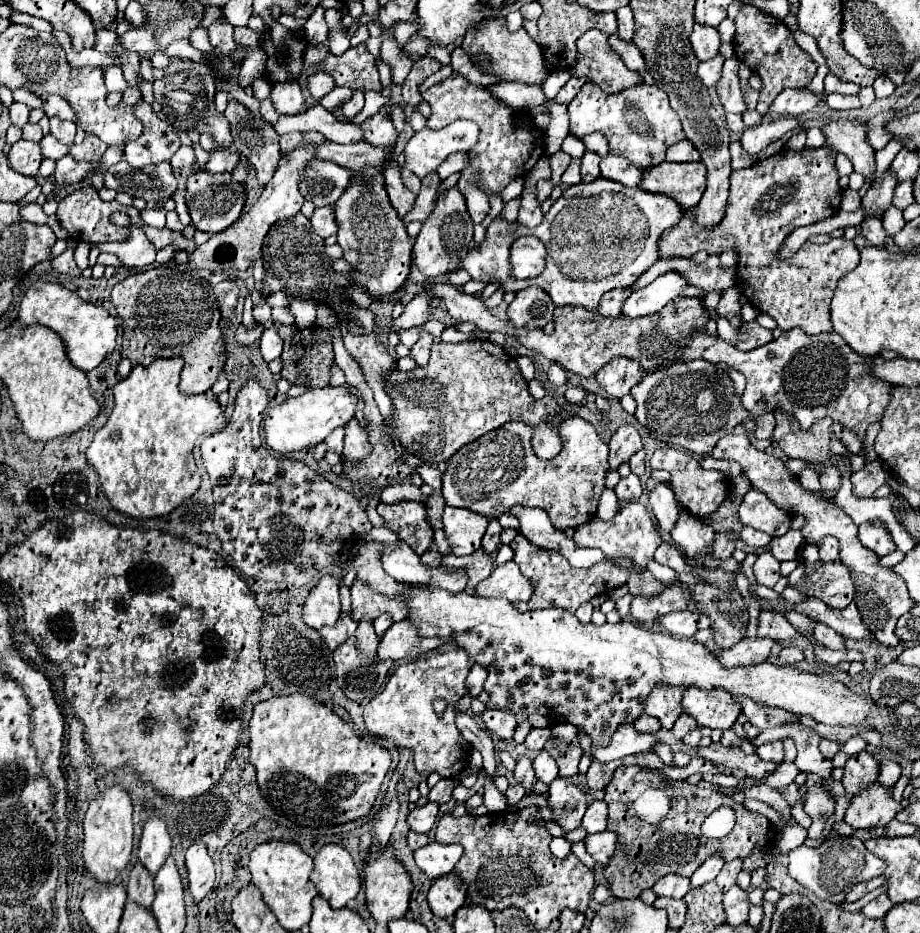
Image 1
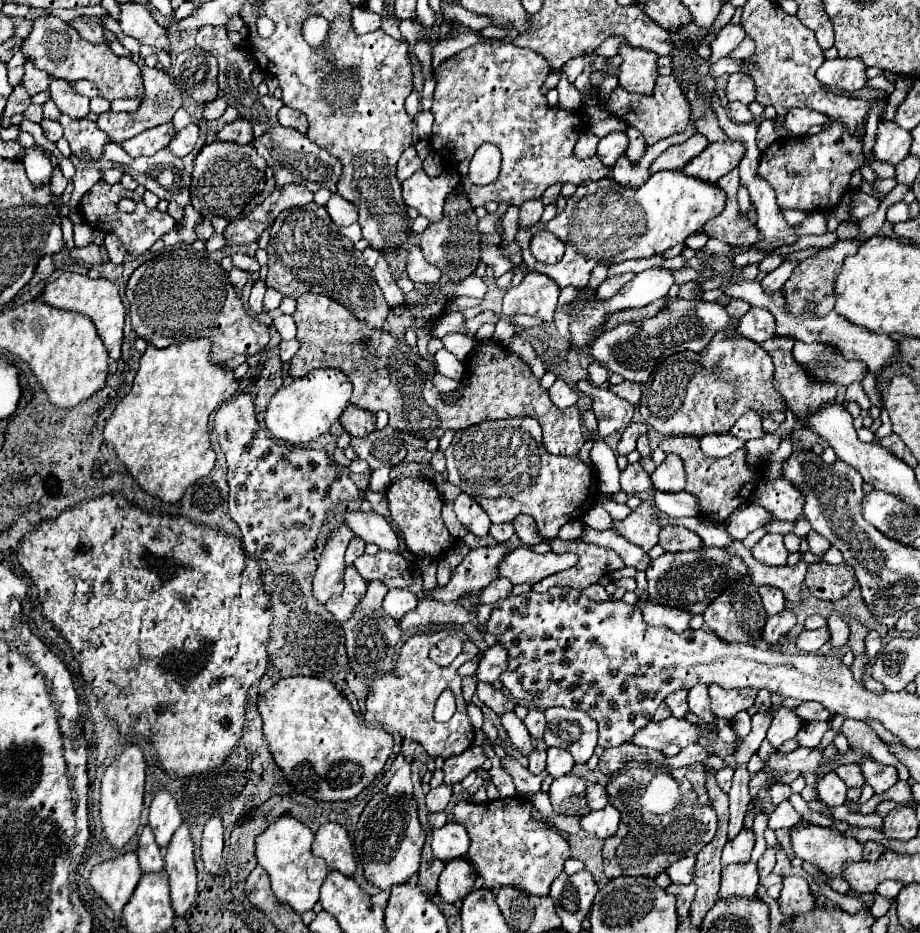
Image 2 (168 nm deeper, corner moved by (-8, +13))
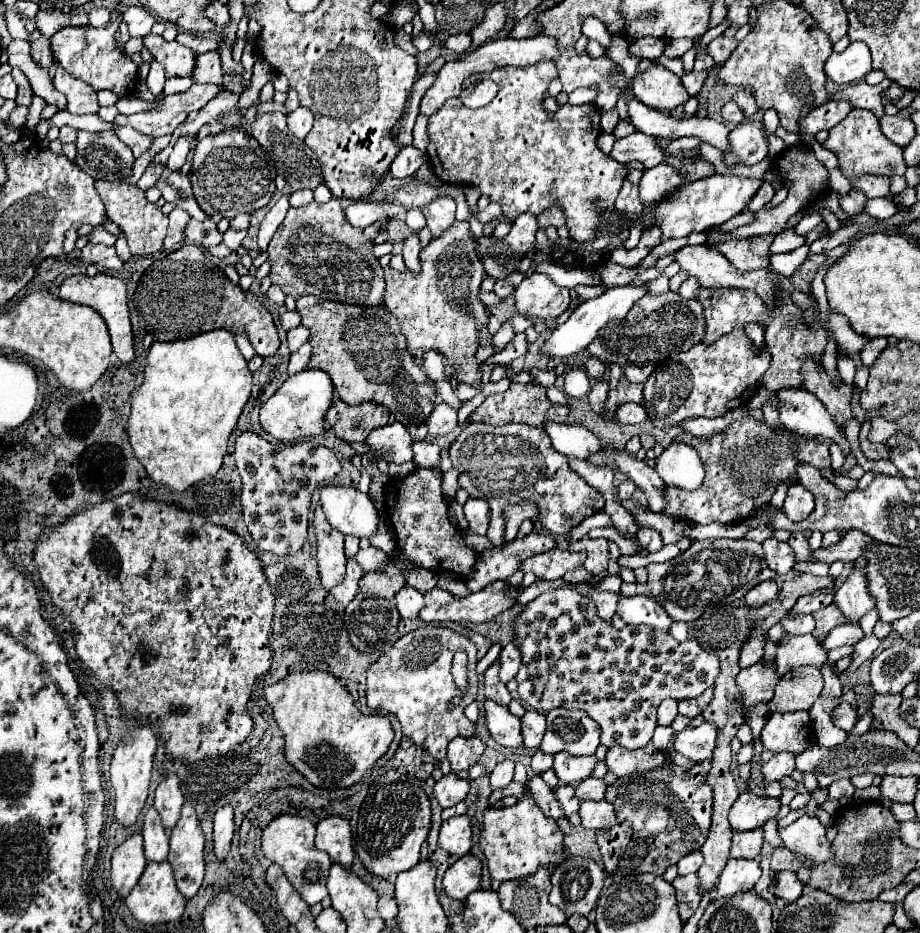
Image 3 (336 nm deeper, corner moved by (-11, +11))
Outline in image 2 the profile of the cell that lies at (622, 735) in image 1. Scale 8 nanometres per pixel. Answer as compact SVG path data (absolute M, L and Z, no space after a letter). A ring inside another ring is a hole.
M668 717L666 721L660 721L660 723L650 721L644 729L640 729L632 737L632 743L640 747L650 747L650 749L664 749L666 745L676 743L680 749L684 749L692 743L698 743L698 739L700 739L698 725L692 725L686 719Z

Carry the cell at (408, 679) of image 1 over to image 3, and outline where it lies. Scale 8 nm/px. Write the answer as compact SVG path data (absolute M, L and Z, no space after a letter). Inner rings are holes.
M427 625L427 627L421 627L417 631L411 631L407 635L403 635L393 647L389 653L385 653L383 657L379 657L371 669L367 671L367 707L371 711L387 711L391 715L395 715L399 721L401 721L401 727L403 727L403 733L417 745L417 747L423 747L429 751L431 757L435 757L437 761L443 761L447 757L447 745L451 739L455 737L473 737L475 735L475 723L471 723L465 715L463 715L463 709L475 701L475 695L477 695L477 673L475 673L475 665L477 665L477 647L475 643L453 631L453 629L447 629L447 627L433 627L433 625ZM457 649L465 649L467 655L469 655L469 685L465 689L465 693L455 685L453 681L453 675L451 675L451 661L453 661L453 653ZM451 697L461 697L461 703L459 707L455 707L453 711L447 709L447 703Z

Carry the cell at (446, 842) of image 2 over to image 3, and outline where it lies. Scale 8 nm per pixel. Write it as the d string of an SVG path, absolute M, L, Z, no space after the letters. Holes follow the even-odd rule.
M467 815L451 817L441 825L439 849L447 851L453 859L459 859L471 849L471 819Z

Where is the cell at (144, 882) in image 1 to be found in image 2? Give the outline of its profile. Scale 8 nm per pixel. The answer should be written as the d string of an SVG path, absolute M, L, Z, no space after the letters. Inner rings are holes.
M148 825L142 829L142 835L138 839L138 859L140 859L140 867L144 873L158 873L164 867L162 851L156 845L154 833Z

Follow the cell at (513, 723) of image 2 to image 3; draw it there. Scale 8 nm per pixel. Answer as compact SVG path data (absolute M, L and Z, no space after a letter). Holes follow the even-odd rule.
M485 701L485 725L499 745L523 747L521 719L511 715L507 707L495 701Z

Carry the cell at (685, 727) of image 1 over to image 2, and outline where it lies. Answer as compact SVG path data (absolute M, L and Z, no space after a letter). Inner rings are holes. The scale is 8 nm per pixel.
M696 685L688 691L688 705L690 705L690 711L694 715L698 715L702 721L710 723L710 721L716 719L710 711L710 695L708 695L706 685Z

